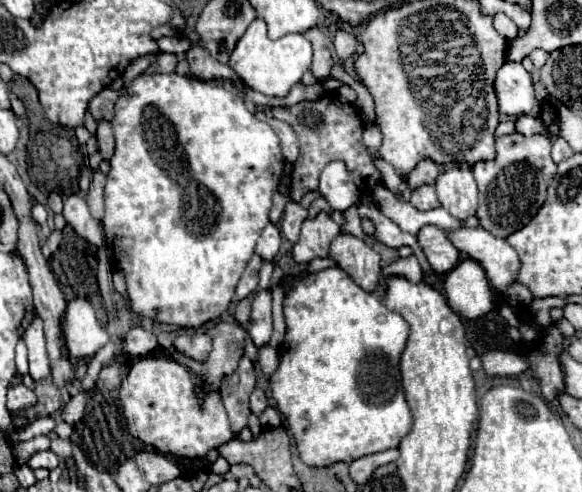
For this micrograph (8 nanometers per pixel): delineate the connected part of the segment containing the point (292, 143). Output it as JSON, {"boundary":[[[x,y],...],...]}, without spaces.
{"boundary":[[[257,112],[257,118],[263,120],[263,122],[267,122],[277,132],[277,136],[281,140],[283,156],[285,156],[285,160],[289,164],[293,164],[297,160],[297,156],[299,156],[299,144],[297,144],[297,136],[295,136],[293,128],[287,122],[281,122],[281,120],[277,120],[277,118],[269,116],[269,114],[263,114],[263,112]]]}

